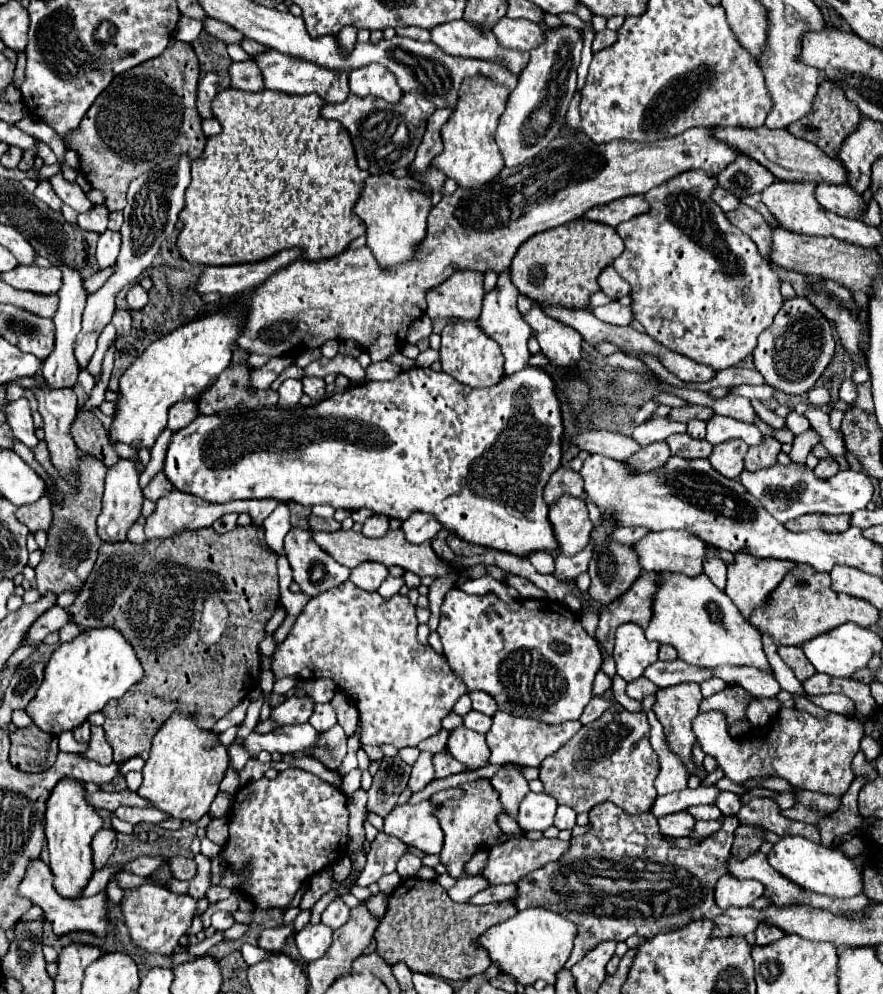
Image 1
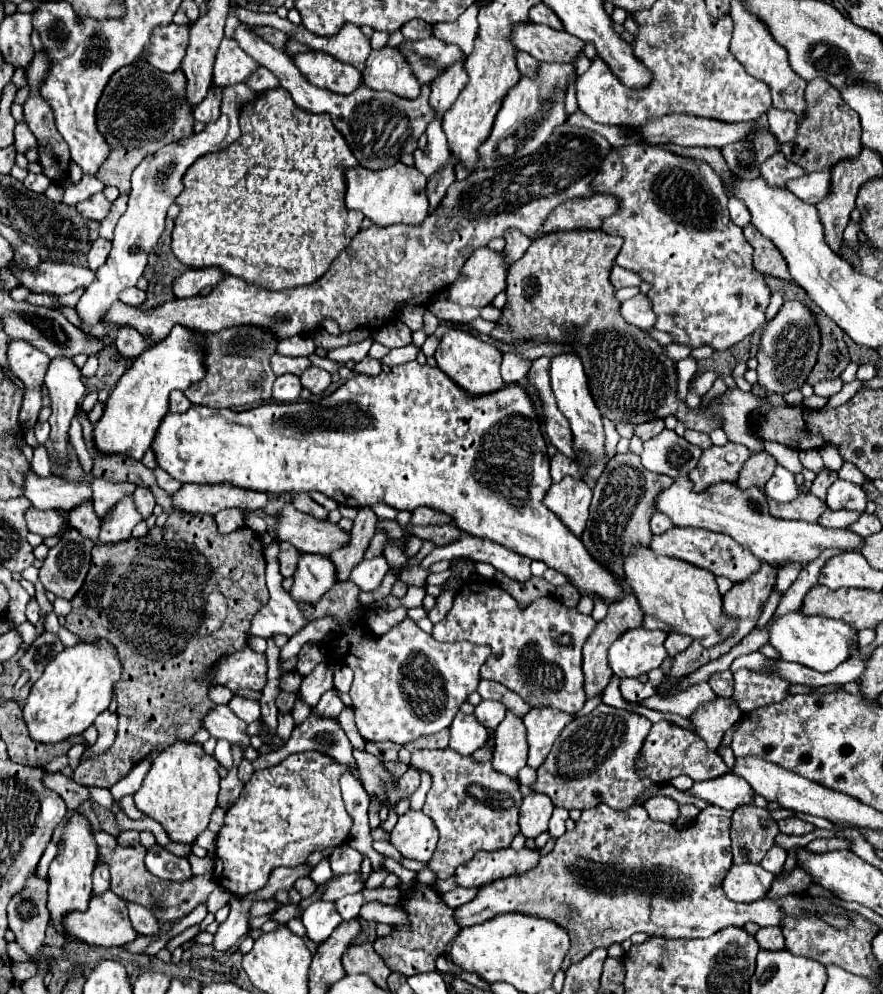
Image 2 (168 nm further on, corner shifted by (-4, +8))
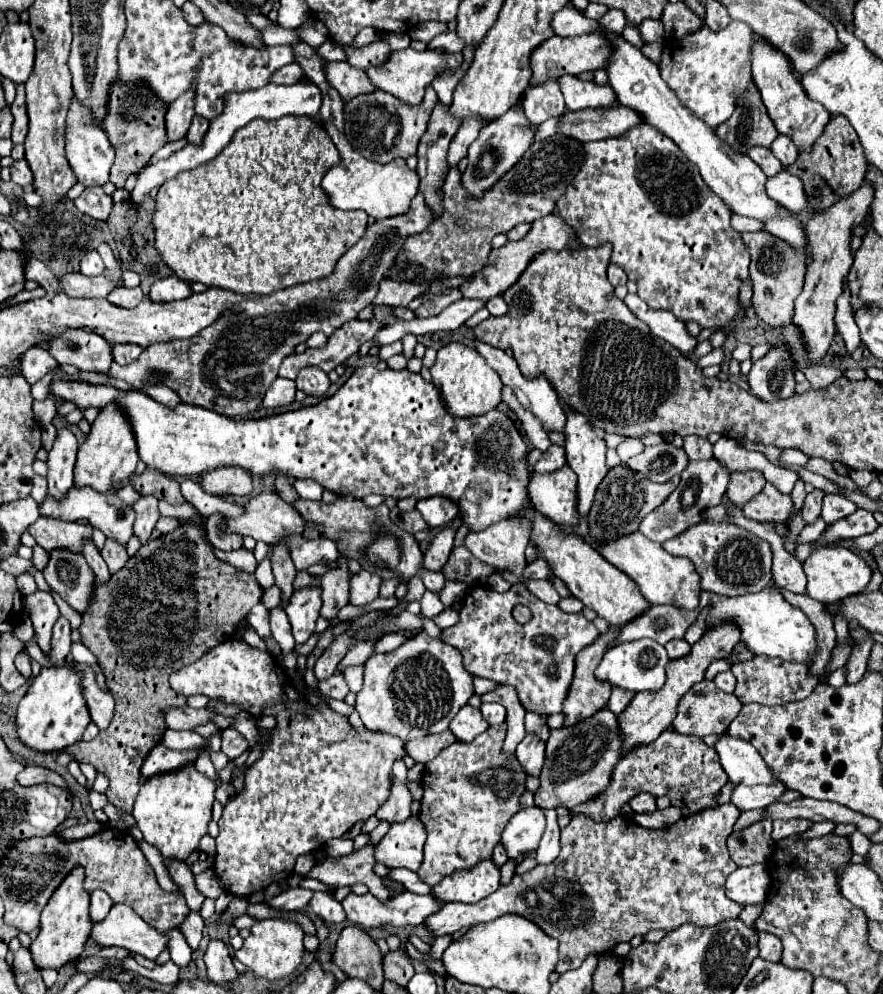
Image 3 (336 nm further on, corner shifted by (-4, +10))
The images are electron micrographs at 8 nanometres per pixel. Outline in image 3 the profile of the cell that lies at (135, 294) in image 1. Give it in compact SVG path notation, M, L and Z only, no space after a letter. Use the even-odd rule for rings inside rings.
M120 286L120 288L114 288L114 290L108 294L108 300L110 300L112 304L120 304L120 306L124 306L124 308L134 308L134 306L140 304L142 296L144 296L144 294L142 294L140 286L136 286L136 288Z

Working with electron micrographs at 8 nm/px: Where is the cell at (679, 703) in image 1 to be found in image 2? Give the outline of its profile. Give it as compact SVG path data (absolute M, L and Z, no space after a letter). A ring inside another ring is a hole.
M666 720L652 726L646 742L642 744L642 754L638 754L638 774L642 774L642 778L650 778L654 784L666 784L680 774L692 778L694 782L702 782L718 778L726 772L728 766L724 764L724 760L718 756L718 752L708 750L706 742L702 742L698 734L674 726Z

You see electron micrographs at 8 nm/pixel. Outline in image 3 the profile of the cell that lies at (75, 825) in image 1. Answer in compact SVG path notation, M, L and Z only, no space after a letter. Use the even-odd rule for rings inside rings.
M76 866L64 880L62 884L56 888L56 892L50 896L46 908L42 910L42 918L40 918L40 934L38 938L32 942L30 952L34 958L34 964L38 968L62 968L64 964L76 960L82 950L84 944L90 936L92 930L92 920L90 920L90 894L84 888L84 878L86 878L86 870L80 866Z

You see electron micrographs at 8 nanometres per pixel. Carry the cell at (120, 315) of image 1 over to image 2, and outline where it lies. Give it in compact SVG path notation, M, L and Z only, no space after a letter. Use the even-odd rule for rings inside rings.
M128 326L118 330L114 344L116 344L120 356L124 356L128 360L136 360L148 348L148 342L144 342L144 338L136 330L132 330Z

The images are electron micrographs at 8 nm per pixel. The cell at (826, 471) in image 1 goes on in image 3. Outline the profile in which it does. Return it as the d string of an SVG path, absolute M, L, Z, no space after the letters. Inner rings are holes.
M812 490L808 496L806 496L806 500L804 500L804 508L802 508L802 518L804 518L804 522L806 524L812 524L818 516L820 516L820 512L822 512L822 498L826 496L826 492L824 490Z

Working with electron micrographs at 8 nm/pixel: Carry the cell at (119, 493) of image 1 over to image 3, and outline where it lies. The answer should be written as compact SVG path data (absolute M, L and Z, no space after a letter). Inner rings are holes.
M106 538L104 542L104 548L102 548L102 558L106 560L110 572L118 572L126 560L128 560L128 552L126 552L126 546L120 544L118 540L112 540L112 538Z

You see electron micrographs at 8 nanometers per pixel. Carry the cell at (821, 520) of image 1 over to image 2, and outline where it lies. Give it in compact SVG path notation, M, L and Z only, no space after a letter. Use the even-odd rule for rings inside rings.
M808 492L804 496L794 498L794 502L786 502L786 504L778 504L772 498L768 498L768 510L770 510L770 514L774 514L774 518L816 522L818 516L826 510L826 504Z

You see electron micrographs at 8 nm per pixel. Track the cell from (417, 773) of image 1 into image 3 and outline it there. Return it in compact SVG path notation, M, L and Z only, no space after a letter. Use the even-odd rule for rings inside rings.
M392 782L390 786L390 798L376 810L376 816L380 820L388 822L400 822L410 816L410 790L406 782Z

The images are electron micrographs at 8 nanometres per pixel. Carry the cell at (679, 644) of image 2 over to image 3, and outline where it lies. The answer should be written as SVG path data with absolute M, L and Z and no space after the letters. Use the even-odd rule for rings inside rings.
M674 638L666 644L666 650L668 650L670 658L682 658L690 652L690 644L684 638Z

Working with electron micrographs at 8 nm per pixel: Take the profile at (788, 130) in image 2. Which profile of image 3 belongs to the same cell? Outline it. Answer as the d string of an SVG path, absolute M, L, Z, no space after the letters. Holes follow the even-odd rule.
M778 134L778 138L772 142L770 150L774 152L774 156L782 162L782 166L786 168L788 164L792 164L798 156L798 148L794 144L794 140L790 136L784 136L784 134Z

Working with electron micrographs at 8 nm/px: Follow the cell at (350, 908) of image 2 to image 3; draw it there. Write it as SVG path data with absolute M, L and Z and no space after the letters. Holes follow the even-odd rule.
M370 892L364 894L364 896L358 896L358 894L348 894L344 900L342 900L342 906L346 910L346 918L354 924L360 924L362 928L376 928L376 926L416 926L416 924L422 924L422 920L426 920L430 914L438 912L444 902L438 900L434 894L414 894L414 892L404 892L402 896L398 898L392 898L388 900L386 904L380 904Z

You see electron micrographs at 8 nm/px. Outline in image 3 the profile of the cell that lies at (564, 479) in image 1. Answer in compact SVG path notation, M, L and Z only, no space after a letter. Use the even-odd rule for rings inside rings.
M552 444L552 446L542 454L542 458L536 462L534 470L544 474L544 472L554 472L554 470L558 470L558 468L562 468L562 466L566 466L566 452L564 452L562 446Z

